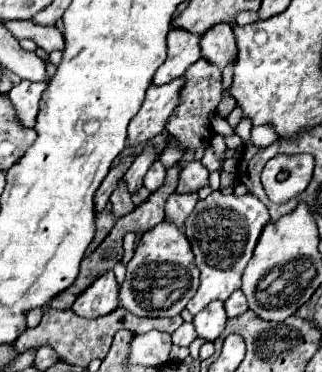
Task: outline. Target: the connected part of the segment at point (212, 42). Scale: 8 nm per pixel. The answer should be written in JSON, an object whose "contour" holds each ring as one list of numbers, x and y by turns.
{"contour":[[226,22,212,26,206,34,202,34,200,48,202,48,202,58,224,70,226,64,230,64,236,56,236,38,232,26]]}

